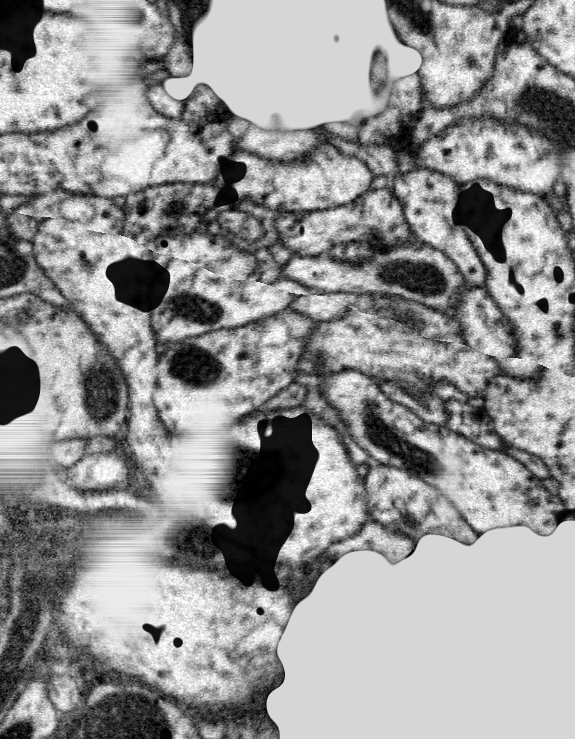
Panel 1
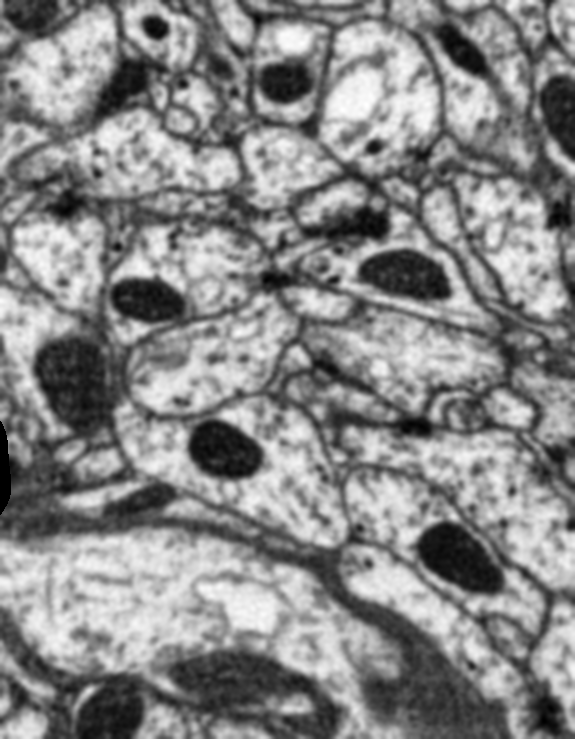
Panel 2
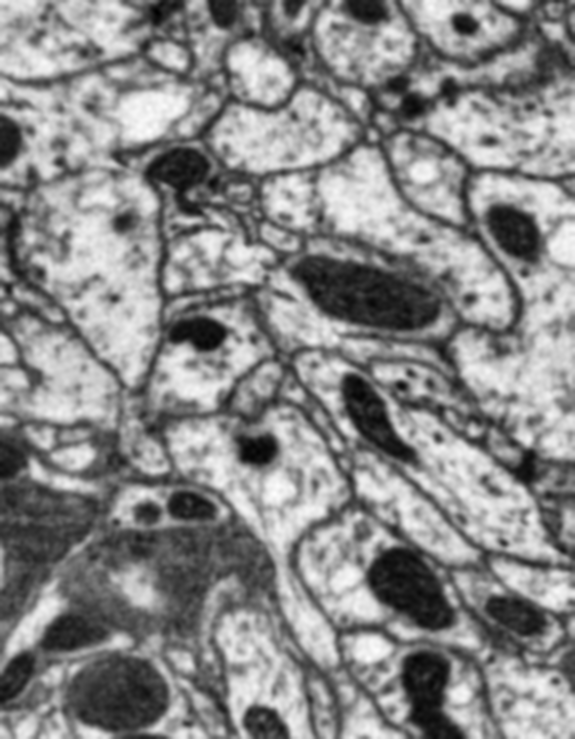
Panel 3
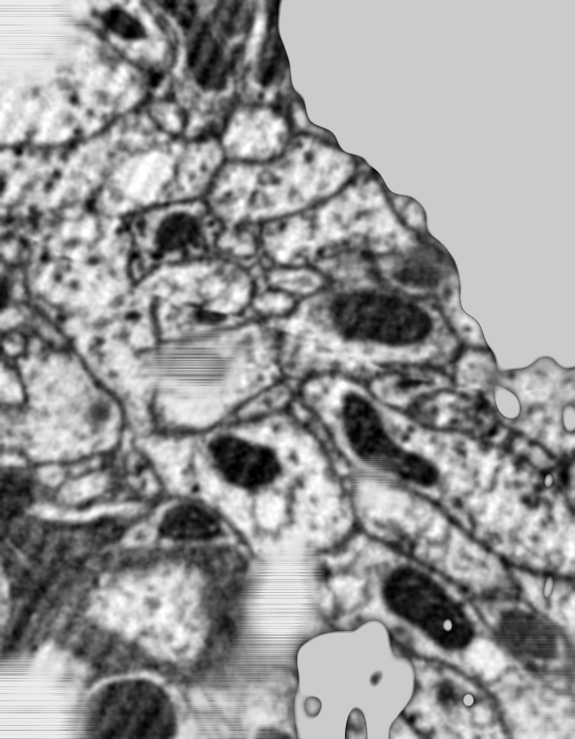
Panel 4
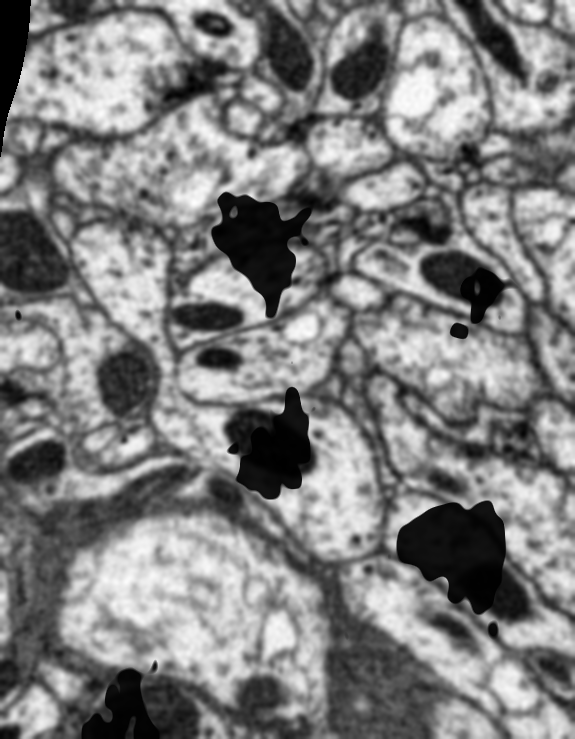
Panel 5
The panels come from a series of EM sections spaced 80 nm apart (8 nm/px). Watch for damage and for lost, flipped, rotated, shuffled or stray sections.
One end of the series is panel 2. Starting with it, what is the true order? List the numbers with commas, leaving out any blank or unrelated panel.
2, 5, 1, 4, 3

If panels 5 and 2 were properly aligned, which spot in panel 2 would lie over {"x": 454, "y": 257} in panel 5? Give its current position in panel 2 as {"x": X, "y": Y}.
{"x": 402, "y": 260}

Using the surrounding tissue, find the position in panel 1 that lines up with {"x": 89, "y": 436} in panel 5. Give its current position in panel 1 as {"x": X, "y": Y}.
{"x": 66, "y": 443}

